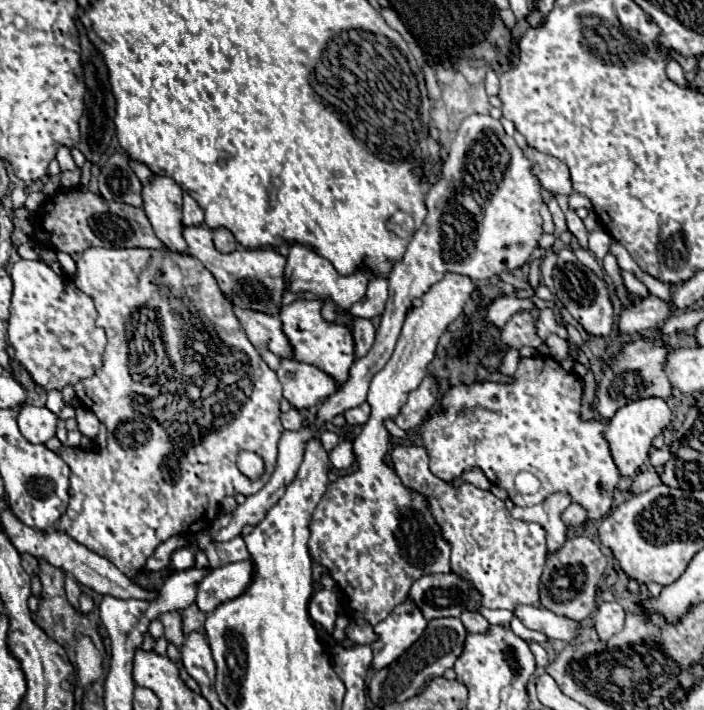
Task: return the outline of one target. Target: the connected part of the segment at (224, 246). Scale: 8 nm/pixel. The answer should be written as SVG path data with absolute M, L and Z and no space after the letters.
M214 228L212 236L214 236L214 246L220 252L234 252L238 248L238 242L228 228Z

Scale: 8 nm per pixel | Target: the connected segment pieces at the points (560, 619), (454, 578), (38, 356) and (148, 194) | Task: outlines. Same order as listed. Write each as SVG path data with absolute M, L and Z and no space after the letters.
M516 608L514 616L530 630L546 634L550 640L574 640L580 634L580 622L566 616L558 616L546 608Z
M456 572L418 578L410 588L410 598L422 608L426 620L478 612L482 606L480 590Z
M18 258L8 268L14 282L8 340L16 350L16 360L44 390L64 388L92 376L102 366L100 356L106 346L106 334L96 326L96 308L90 296L44 262Z
M156 176L142 190L144 212L154 228L154 234L172 252L186 252L188 244L182 234L182 190L180 186L166 178Z

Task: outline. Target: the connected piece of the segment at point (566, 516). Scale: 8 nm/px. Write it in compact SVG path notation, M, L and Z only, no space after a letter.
M570 504L570 508L566 508L566 512L562 514L562 520L568 528L580 528L586 522L586 510L578 508L578 504Z

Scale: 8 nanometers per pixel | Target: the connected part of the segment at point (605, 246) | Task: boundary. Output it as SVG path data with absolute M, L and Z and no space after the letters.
M600 230L600 232L592 232L590 236L590 252L598 258L598 260L604 260L604 256L608 254L608 250L610 250L610 236L604 232L604 230Z

